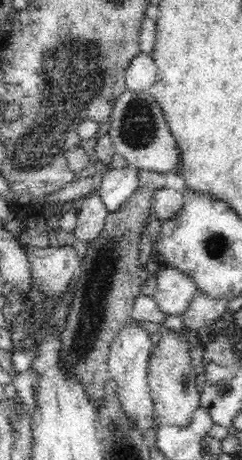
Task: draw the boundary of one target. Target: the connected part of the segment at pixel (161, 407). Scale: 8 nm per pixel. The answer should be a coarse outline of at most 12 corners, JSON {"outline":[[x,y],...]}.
{"outline":[[161,328],[147,377],[164,424],[187,427],[200,407],[194,341]]}

